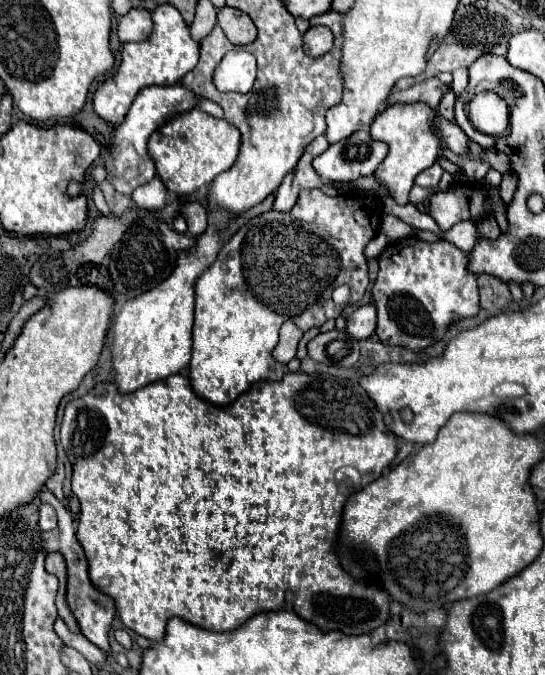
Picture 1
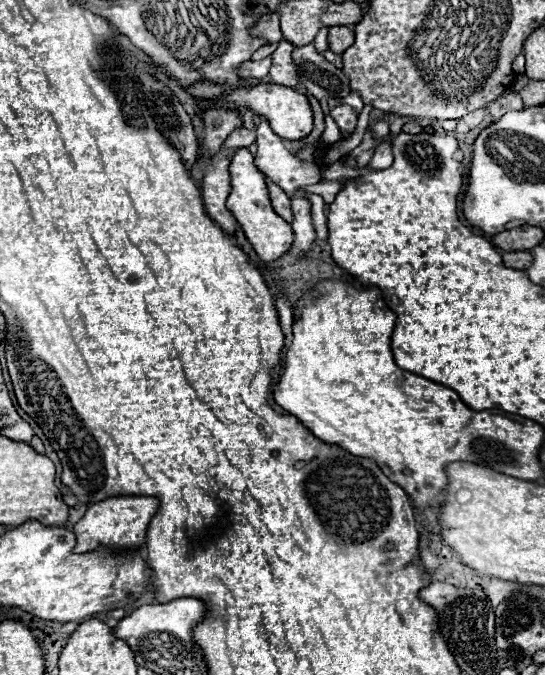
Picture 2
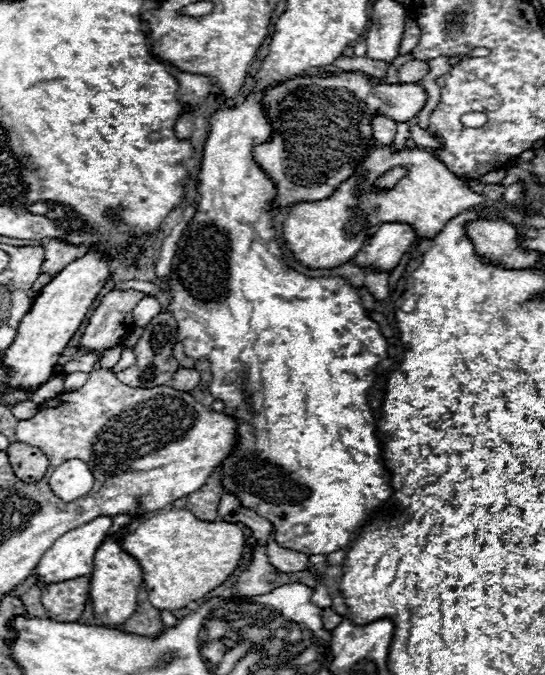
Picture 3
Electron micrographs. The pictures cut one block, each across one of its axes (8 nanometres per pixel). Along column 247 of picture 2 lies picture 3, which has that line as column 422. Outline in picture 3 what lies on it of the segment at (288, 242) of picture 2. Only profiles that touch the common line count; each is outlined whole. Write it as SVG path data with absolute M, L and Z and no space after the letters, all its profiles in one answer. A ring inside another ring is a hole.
M370 146L364 160L356 164L354 174L344 180L330 198L316 202L296 202L284 220L282 234L294 258L310 268L334 268L352 260L368 238L366 230L380 222L408 222L420 238L432 238L442 226L470 208L484 208L482 196L472 192L468 184L456 178L432 152L422 148L402 148L394 152L390 146ZM390 168L406 168L406 176L390 190L376 190L376 180Z

